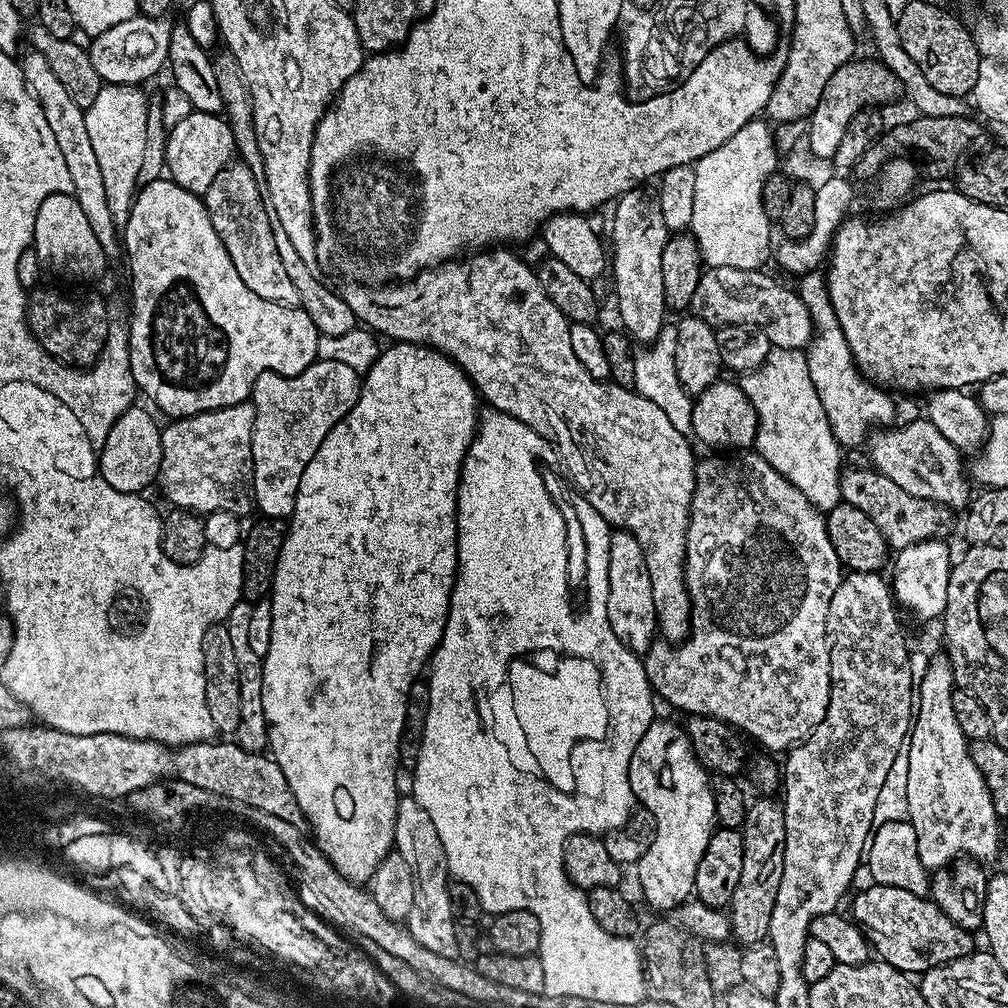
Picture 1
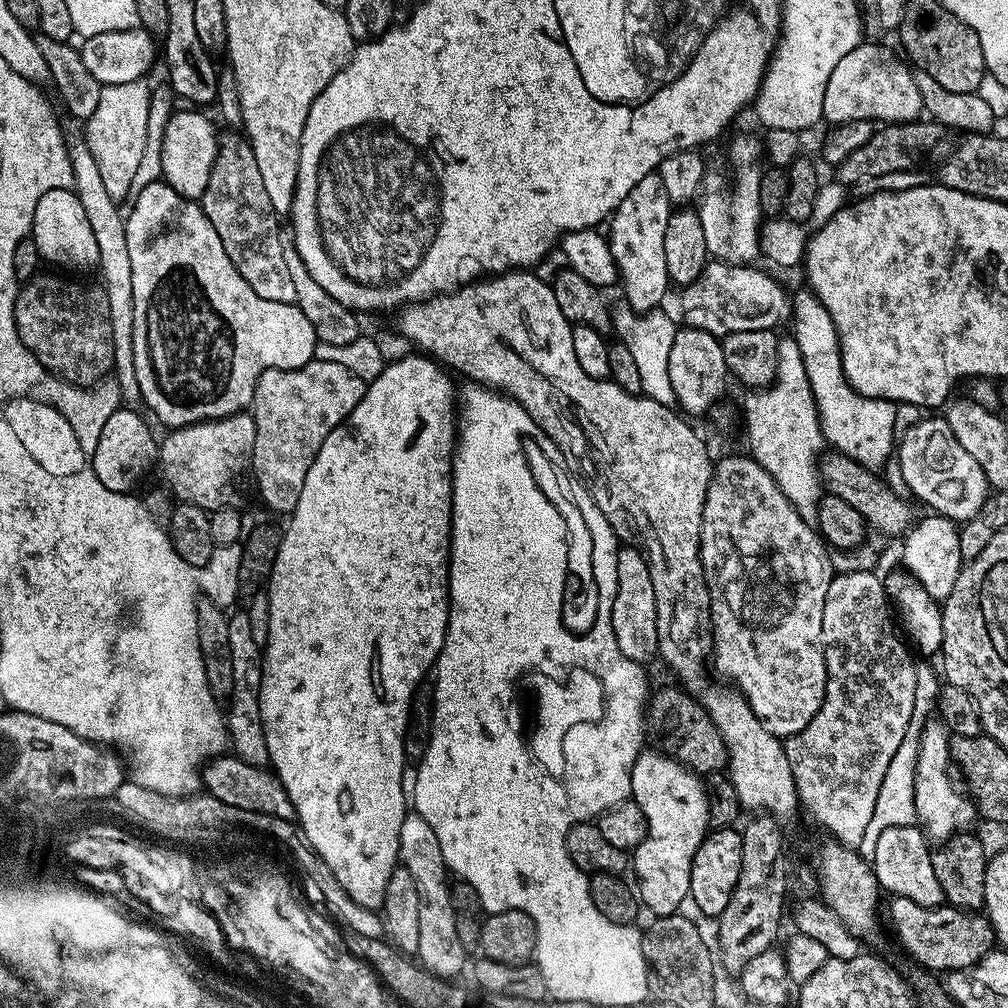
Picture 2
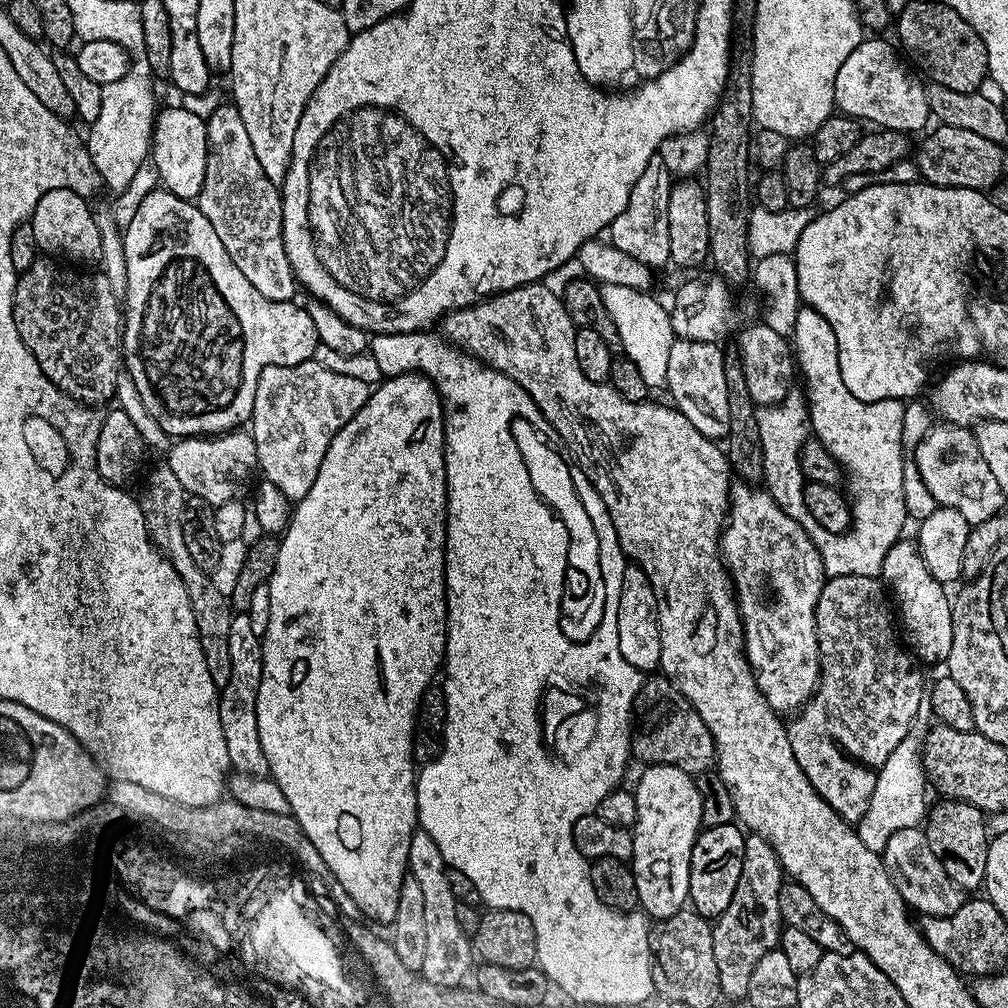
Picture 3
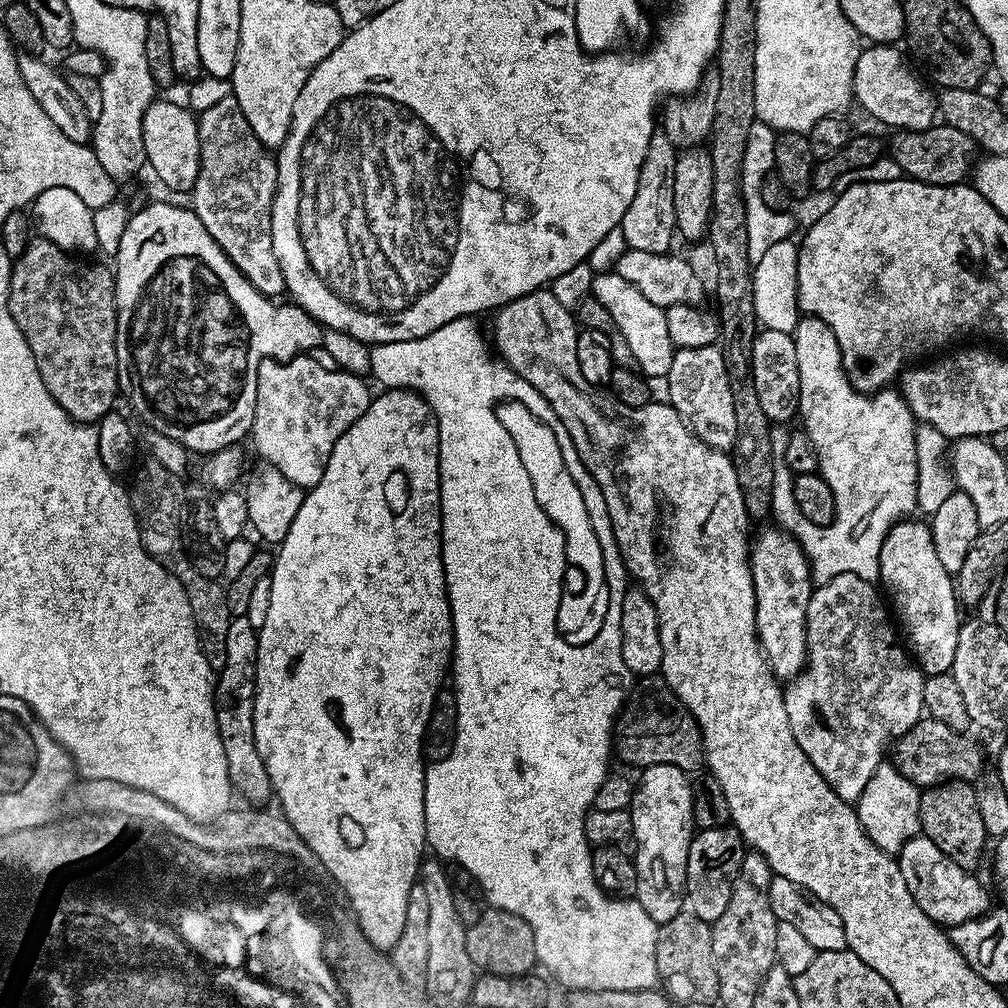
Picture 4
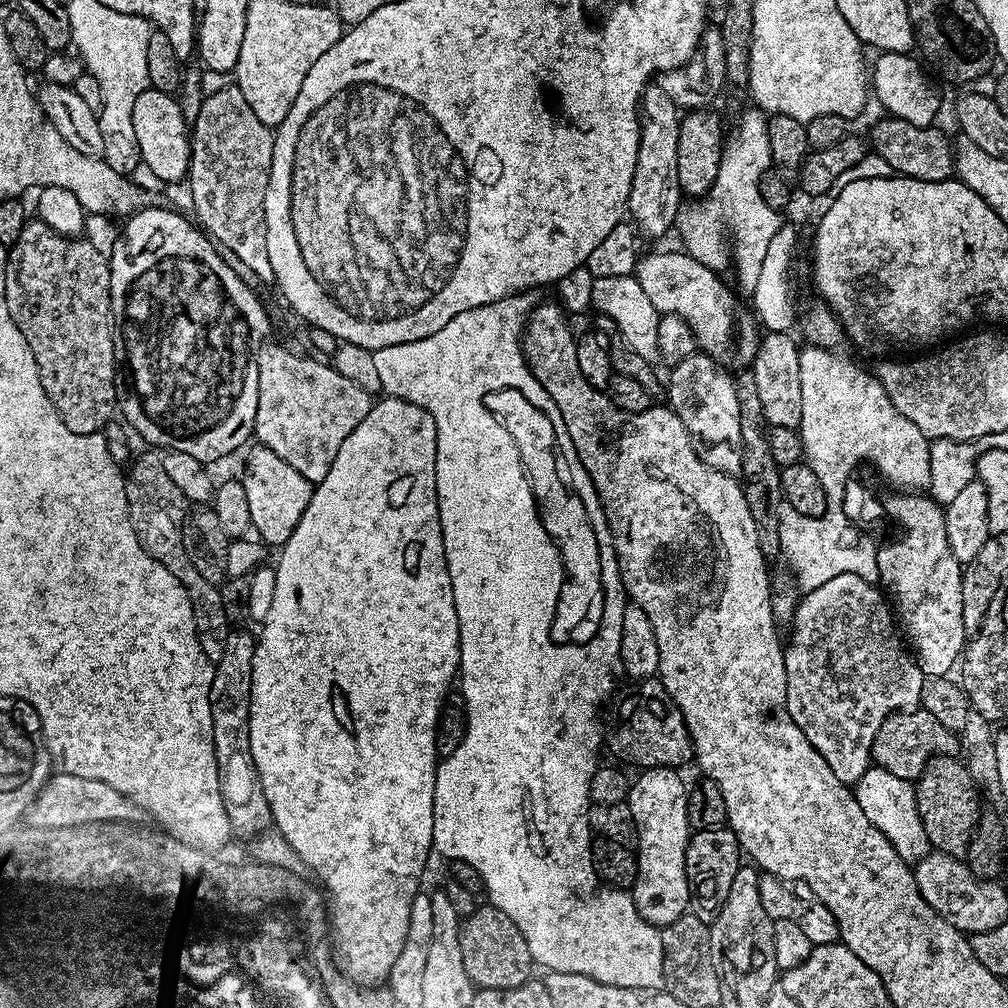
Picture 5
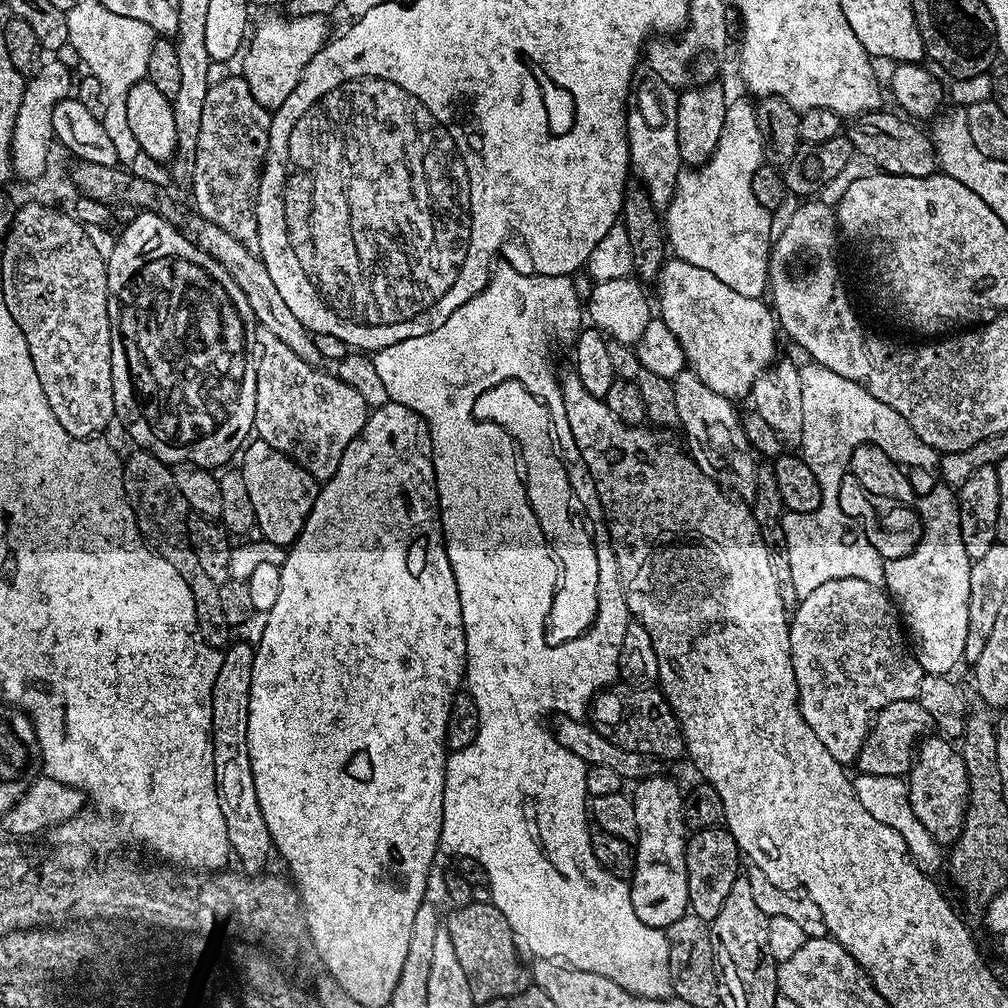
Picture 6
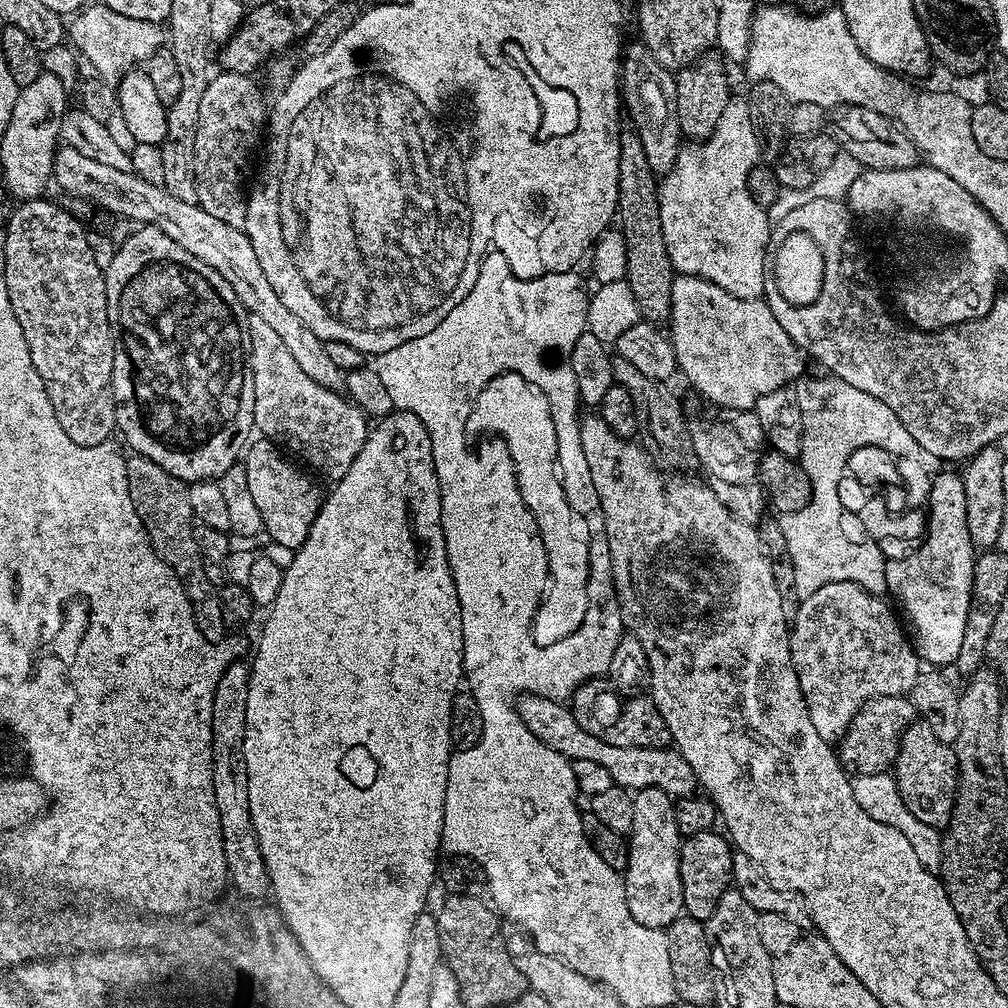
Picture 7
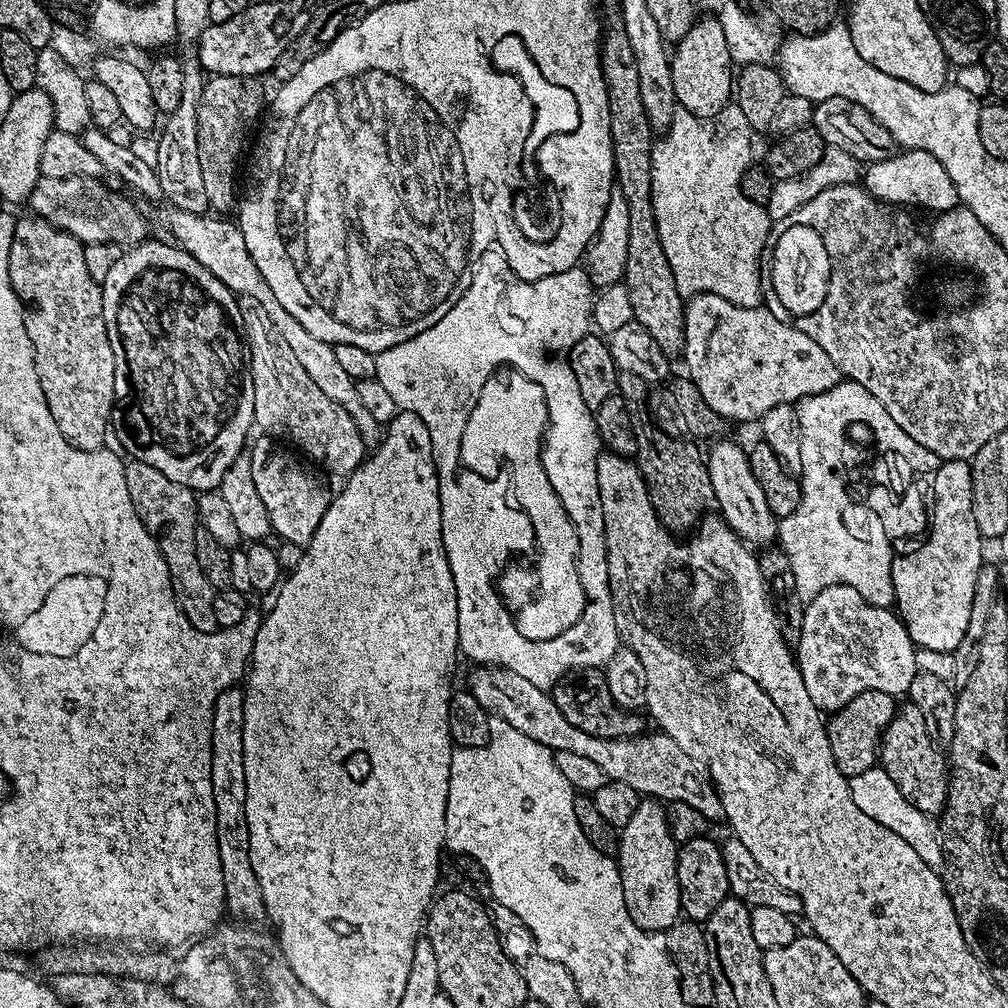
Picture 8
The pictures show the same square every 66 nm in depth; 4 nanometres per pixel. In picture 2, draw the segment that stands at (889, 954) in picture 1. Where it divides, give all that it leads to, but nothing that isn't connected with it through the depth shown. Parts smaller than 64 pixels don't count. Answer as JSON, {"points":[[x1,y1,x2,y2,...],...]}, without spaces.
{"points":[[892,896,888,912,892,915,892,928,900,944,920,964,941,974,958,968,973,968,994,948,991,922,984,914,966,912,951,906,927,908,910,902,910,898]]}

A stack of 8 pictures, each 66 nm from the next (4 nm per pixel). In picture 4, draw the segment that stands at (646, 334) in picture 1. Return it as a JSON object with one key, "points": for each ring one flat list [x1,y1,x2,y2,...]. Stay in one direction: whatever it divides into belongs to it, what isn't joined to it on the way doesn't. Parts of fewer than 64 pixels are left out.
{"points":[[654,134,650,146,644,155,642,170,638,174,638,190,634,190,634,202,622,218,618,229,624,235,625,245,634,250,667,253,676,232,676,215,674,214,674,166,678,149,671,144,667,136]]}

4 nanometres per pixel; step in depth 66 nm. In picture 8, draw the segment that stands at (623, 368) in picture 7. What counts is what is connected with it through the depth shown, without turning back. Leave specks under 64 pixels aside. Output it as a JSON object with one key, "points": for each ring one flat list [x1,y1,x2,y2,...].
{"points":[[619,371,616,387,618,395,625,399,626,408,634,422,636,439,634,463,640,467,640,473,646,482,658,518,673,534,684,534,695,529,705,513,716,508,716,495,714,486,710,482,705,453,699,452,695,448,697,445,691,439,670,437,656,427,648,409,650,386,644,378,639,377,638,374]]}

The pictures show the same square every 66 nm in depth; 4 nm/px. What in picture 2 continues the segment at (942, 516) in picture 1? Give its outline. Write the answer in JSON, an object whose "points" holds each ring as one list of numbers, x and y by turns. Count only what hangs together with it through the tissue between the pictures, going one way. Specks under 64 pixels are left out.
{"points":[[832,450,825,453,819,460,820,479,825,491,834,497,842,498,850,506,858,510,865,521,878,528,888,536,905,535,914,522,914,515,909,504,898,496,885,482,880,480,873,469,854,462,848,455]]}

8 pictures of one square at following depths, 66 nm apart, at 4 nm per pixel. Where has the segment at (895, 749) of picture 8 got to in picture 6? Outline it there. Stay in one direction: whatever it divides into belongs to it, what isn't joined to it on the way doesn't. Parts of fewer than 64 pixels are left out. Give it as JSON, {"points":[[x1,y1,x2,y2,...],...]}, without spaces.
{"points":[[939,734,925,736,916,749,906,783,910,810,914,810,918,822,930,830,937,844,955,844,960,836,960,825,964,822,964,811,968,808,968,775,957,745]]}

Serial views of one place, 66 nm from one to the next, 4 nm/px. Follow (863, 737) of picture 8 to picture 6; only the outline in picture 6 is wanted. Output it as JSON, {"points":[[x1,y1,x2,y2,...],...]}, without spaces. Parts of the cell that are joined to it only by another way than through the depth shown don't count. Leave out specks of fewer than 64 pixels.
{"points":[[919,699,890,702,882,711,876,713,868,737,856,755,855,767,866,776,907,777,912,769,916,749,921,740,929,735,932,719,922,710]]}

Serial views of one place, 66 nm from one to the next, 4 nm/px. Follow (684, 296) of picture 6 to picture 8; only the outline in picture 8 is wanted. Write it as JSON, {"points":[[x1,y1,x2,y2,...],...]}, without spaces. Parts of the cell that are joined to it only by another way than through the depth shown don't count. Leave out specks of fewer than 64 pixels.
{"points":[[701,292,699,296,693,296,687,301,684,309,684,351,682,353,682,361,688,369,686,375,694,382,702,397,710,405,714,413,721,416,722,419,735,422,735,420,752,420,759,421,760,417,766,414,766,410,770,410,779,404,795,405,804,399,805,396,813,396,814,394,822,394,826,390,830,390,835,384,841,383,842,373,836,367,836,363,830,358,830,354,826,354,826,350,822,350,822,346,818,346,818,342,814,342,814,338,810,338,806,334,802,334,802,330,798,330,795,324,783,320,782,317,771,312,767,306,758,308,747,308,746,306,738,306,734,302,730,302,726,298,722,298,718,294,710,294,709,292]]}

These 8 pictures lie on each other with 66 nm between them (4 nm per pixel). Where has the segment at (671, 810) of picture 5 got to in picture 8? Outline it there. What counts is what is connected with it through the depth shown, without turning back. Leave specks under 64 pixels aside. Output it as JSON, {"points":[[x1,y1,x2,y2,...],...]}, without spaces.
{"points":[[651,798,641,799,630,822,619,829,615,861,622,878,622,894,626,898,626,910,642,931,664,934,681,919,676,854,678,845,666,826,665,805]]}

